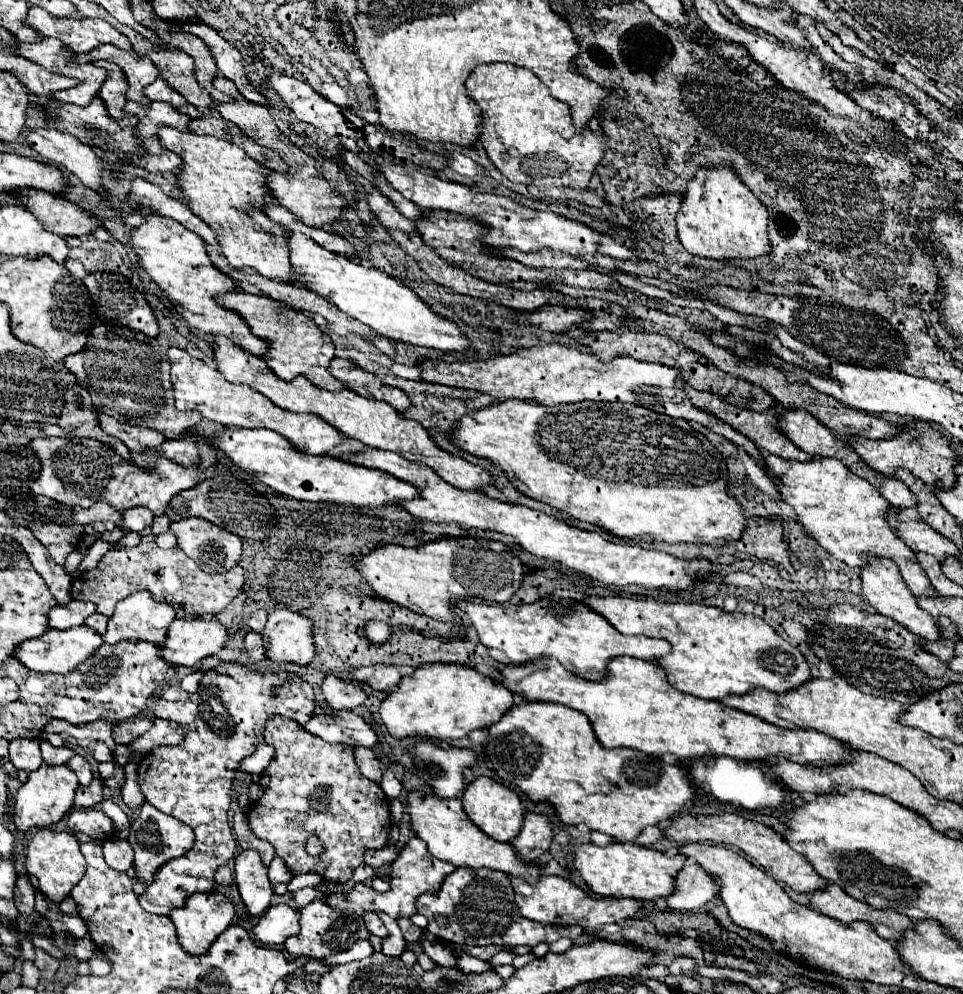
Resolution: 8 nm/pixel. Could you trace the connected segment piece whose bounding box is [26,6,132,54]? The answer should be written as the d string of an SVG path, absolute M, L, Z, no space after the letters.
M30 6L26 24L42 32L42 36L54 36L62 40L78 54L90 52L102 44L112 44L128 52L132 50L130 40L122 32L98 18L58 18L44 8Z

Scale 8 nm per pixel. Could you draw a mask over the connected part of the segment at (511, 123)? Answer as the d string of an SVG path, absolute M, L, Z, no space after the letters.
M492 62L478 66L466 82L468 96L480 106L482 110L482 146L488 152L488 158L496 164L496 168L512 182L520 184L536 184L536 186L572 186L572 188L586 188L590 176L594 174L598 162L602 160L604 152L608 150L608 136L602 130L584 128L584 132L576 132L574 122L570 118L570 106L556 100L550 90L526 68Z

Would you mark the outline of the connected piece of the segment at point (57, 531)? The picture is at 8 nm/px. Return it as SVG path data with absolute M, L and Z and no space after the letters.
M32 524L30 530L34 536L42 542L42 546L50 552L52 560L56 564L64 564L66 556L78 546L80 538L84 536L84 526L44 526L44 524Z

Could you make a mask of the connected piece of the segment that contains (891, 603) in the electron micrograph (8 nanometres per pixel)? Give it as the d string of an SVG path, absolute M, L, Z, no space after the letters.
M870 556L868 566L864 566L862 572L860 572L860 578L862 578L864 598L876 608L878 614L884 614L884 616L900 622L904 628L908 628L910 632L918 634L920 638L926 638L926 640L938 640L940 638L940 628L938 628L936 618L932 614L926 614L926 610L922 610L918 606L916 596L902 582L902 576L898 574L898 566L892 560Z

